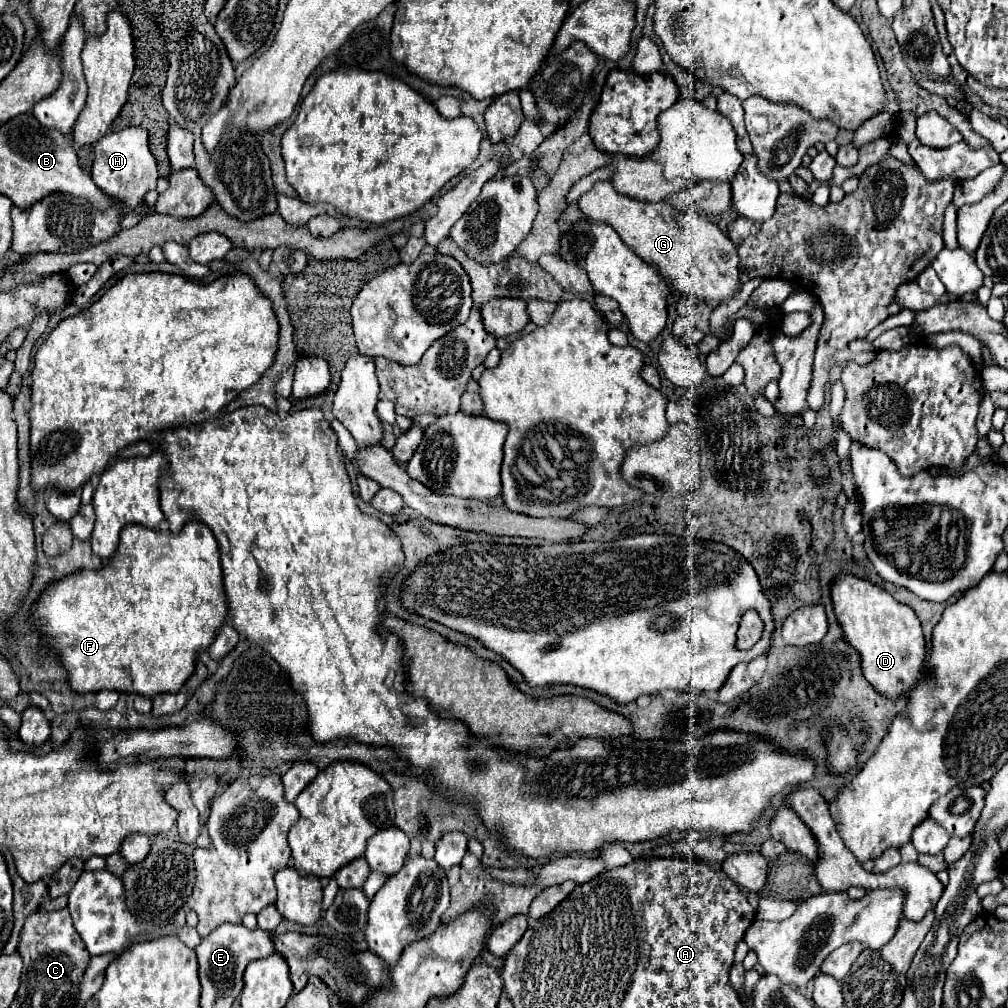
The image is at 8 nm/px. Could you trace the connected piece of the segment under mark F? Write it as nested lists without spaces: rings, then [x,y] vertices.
[[[188,522],[178,534],[162,534],[142,524],[128,524],[122,528],[114,556],[100,570],[82,568],[48,582],[32,608],[32,626],[42,644],[56,652],[68,674],[70,690],[74,694],[116,690],[140,696],[178,692],[192,676],[198,652],[214,642],[216,630],[228,614],[218,552],[214,534],[198,522]]]

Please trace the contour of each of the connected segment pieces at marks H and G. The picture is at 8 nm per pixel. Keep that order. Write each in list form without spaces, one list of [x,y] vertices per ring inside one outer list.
[[[132,126],[124,128],[120,132],[110,132],[104,138],[100,138],[94,146],[94,162],[92,162],[92,180],[94,184],[114,198],[128,198],[132,206],[138,206],[142,202],[142,196],[148,190],[156,188],[158,180],[158,168],[156,160],[150,154],[148,148],[148,134],[146,130]]]
[[[596,182],[594,188],[590,192],[586,192],[578,200],[578,206],[580,206],[580,210],[582,210],[582,214],[586,218],[596,220],[596,222],[604,220],[606,224],[610,224],[618,232],[622,242],[628,244],[638,258],[642,258],[644,262],[656,266],[658,274],[672,288],[672,292],[686,294],[686,296],[698,296],[698,298],[702,298],[702,300],[706,300],[706,302],[716,306],[716,304],[722,304],[722,302],[734,298],[742,290],[742,282],[740,282],[740,256],[736,252],[736,246],[706,216],[702,216],[698,212],[680,214],[680,212],[672,210],[670,206],[664,206],[664,202],[648,204],[648,202],[632,200],[632,198],[628,198],[624,194],[618,194],[610,182]]]

